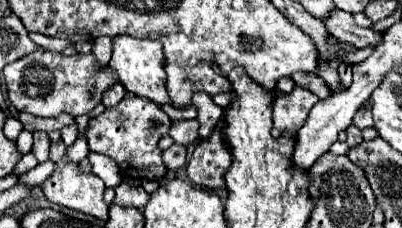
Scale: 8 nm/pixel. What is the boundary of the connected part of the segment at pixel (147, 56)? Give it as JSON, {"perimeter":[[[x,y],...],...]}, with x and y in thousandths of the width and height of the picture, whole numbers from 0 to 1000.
{"perimeter":[[[286,158],[281,167],[281,246],[271,289],[291,316],[296,360],[316,404],[381,439],[386,456],[420,456],[410,395],[410,307],[405,307],[405,219],[391,175],[341,175],[331,158]]]}

